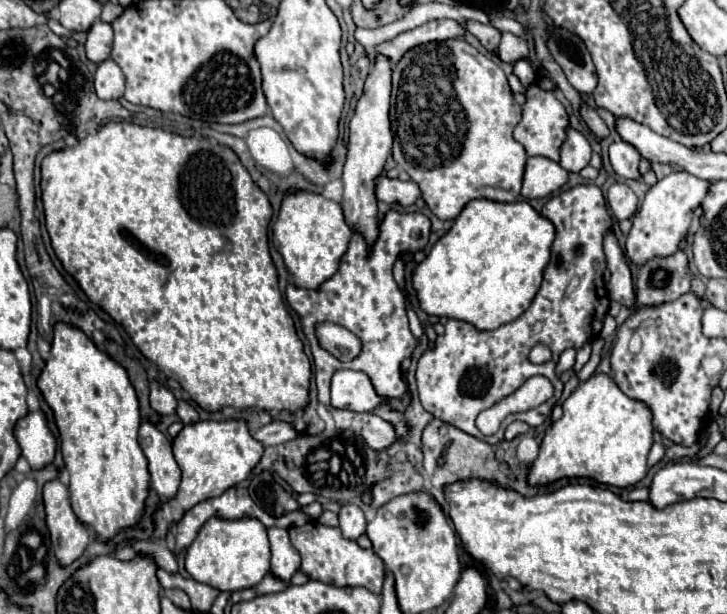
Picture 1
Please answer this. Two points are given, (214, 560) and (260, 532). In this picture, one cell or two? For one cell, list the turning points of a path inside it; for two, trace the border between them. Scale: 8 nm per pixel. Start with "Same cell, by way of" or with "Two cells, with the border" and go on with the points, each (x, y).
Same cell, by way of (243, 548)

